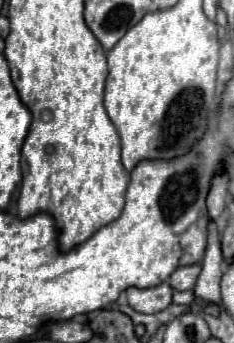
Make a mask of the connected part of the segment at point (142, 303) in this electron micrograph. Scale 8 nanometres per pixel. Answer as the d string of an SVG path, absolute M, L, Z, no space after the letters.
M163 282L155 288L145 288L145 290L129 288L127 290L129 306L133 310L145 312L145 314L155 314L155 312L165 310L171 304L171 296L173 296L173 290L167 282Z

